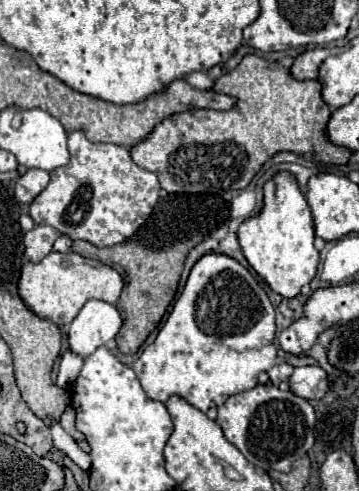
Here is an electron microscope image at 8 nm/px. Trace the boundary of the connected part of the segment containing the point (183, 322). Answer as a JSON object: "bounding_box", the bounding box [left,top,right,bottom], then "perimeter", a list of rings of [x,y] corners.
{"bounding_box":[132,252,276,412],"perimeter":[[[206,252],[192,266],[184,290],[176,300],[166,324],[158,332],[156,340],[142,350],[140,358],[132,364],[132,370],[152,400],[166,402],[172,394],[178,394],[198,410],[206,412],[208,408],[224,404],[224,400],[230,396],[254,388],[258,384],[258,374],[276,364],[274,336],[276,312],[256,276],[232,256]]]}

